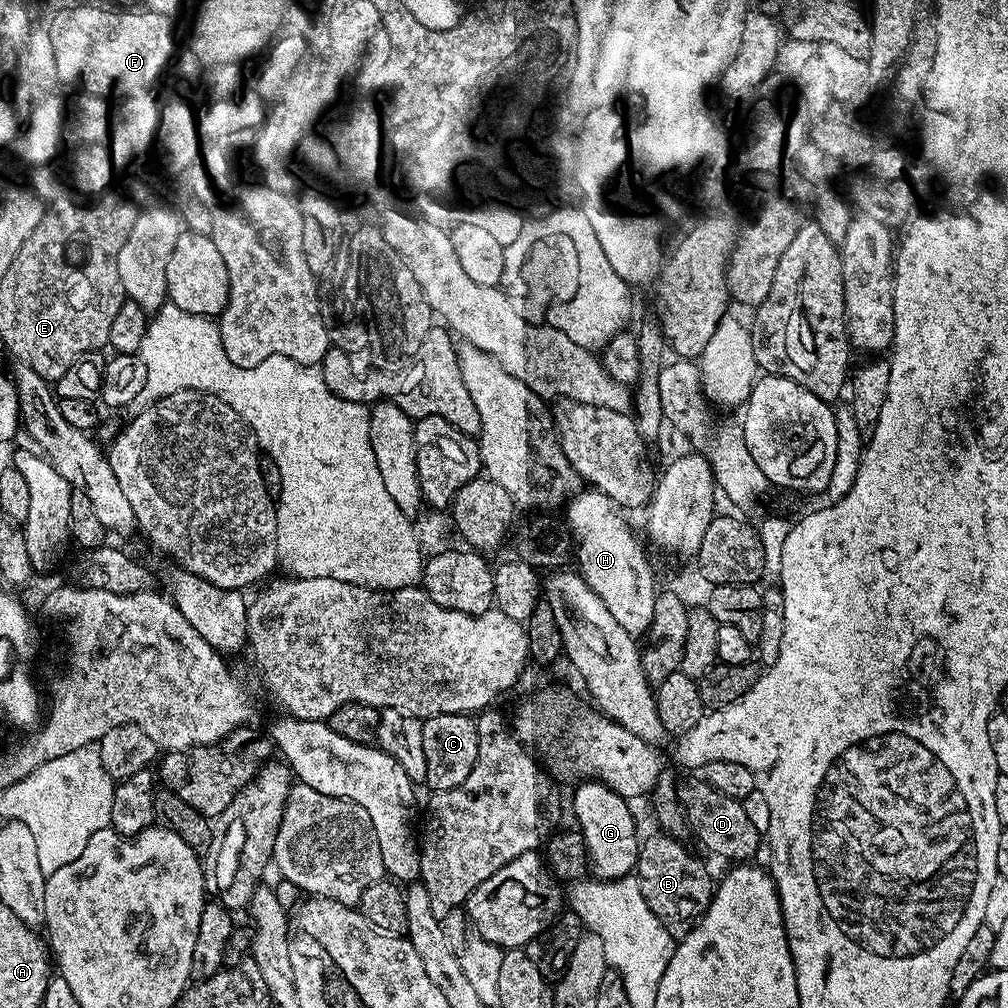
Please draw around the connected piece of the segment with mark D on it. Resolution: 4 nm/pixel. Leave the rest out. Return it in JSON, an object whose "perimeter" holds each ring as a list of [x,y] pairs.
{"perimeter":[[[699,779],[692,780],[689,784],[680,784],[676,789],[676,798],[683,811],[687,827],[713,852],[728,862],[748,862],[756,851],[761,851],[762,834],[754,830],[750,818],[746,818],[743,803],[718,790],[711,788],[706,782]]]}

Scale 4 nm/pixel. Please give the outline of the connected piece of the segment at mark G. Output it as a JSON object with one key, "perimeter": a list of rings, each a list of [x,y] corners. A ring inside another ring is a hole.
{"perimeter":[[[586,780],[579,784],[582,785],[574,794],[572,808],[581,828],[580,836],[591,875],[599,880],[618,880],[629,875],[635,869],[640,845],[629,801],[600,781]]]}

